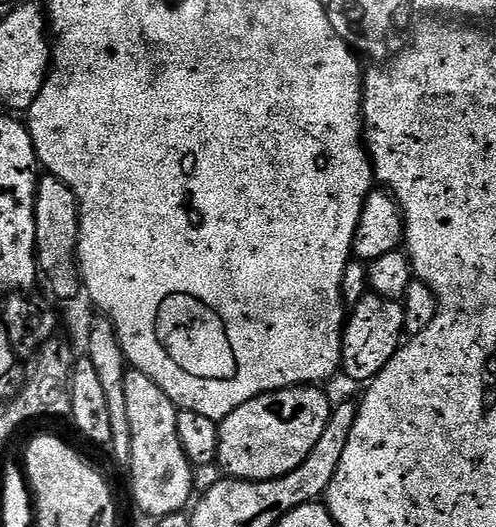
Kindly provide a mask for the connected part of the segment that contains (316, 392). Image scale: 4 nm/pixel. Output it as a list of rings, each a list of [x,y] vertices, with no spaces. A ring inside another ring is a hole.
[[[319,385],[306,387],[286,387],[280,391],[270,391],[264,395],[245,401],[229,417],[219,423],[219,457],[218,466],[223,466],[222,474],[233,479],[276,479],[289,474],[297,465],[301,465],[313,453],[317,441],[321,441],[321,433],[325,433],[325,425],[329,425],[329,417],[333,403],[327,400],[324,388]]]

